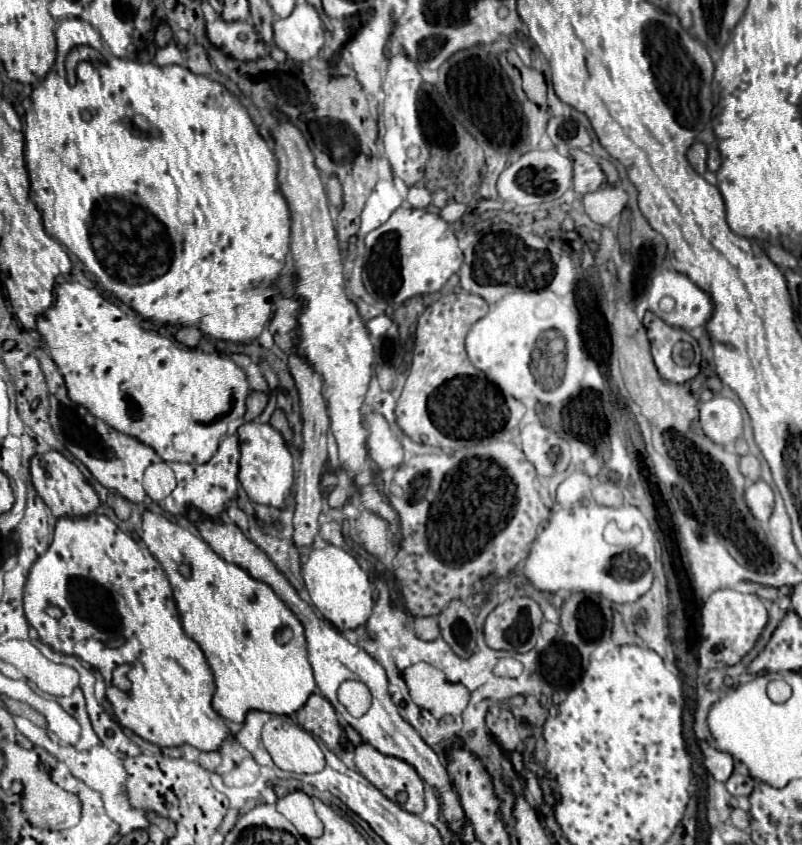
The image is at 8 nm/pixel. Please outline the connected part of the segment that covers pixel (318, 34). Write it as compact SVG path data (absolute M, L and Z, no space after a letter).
M299 1L289 17L275 19L273 35L277 47L283 49L287 57L301 63L313 59L325 43L321 15L307 1Z

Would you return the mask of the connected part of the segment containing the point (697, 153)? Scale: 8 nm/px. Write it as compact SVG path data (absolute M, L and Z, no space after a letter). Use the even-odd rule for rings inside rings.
M699 141L693 143L687 151L687 159L699 175L703 175L707 171L707 147L703 143L699 143Z

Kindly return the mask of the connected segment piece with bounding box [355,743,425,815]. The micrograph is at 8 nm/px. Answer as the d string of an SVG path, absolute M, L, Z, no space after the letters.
M363 743L355 749L355 765L385 797L399 803L399 793L407 793L407 801L401 807L409 813L423 813L425 809L425 789L417 771L397 759L379 753L375 747Z

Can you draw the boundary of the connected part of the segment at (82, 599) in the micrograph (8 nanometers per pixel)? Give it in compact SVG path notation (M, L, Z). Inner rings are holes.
M93 513L89 517L63 517L57 521L51 547L29 571L23 603L29 625L37 629L45 645L57 653L81 659L103 675L107 699L113 703L119 723L141 739L159 747L193 745L205 753L219 751L225 739L233 739L225 719L211 705L215 693L213 673L199 645L183 631L165 571L145 547L125 535L105 515ZM51 603L65 611L63 619L53 619L43 611ZM119 665L131 665L127 673L131 681L129 691L121 691L111 683L111 673Z

